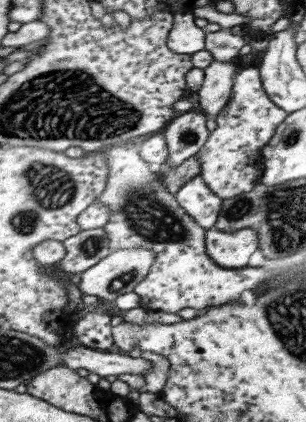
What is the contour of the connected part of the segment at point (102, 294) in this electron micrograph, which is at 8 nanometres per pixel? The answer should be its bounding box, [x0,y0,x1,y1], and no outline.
[76,247,154,302]

